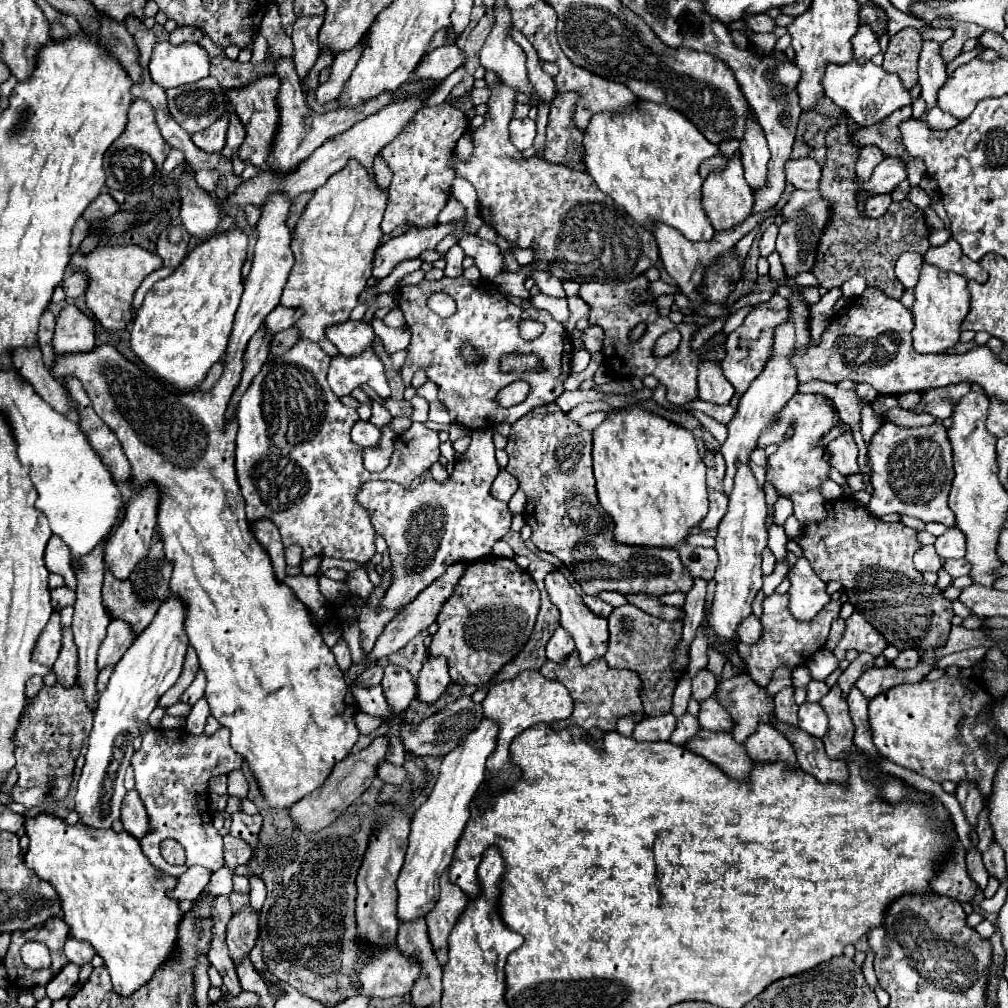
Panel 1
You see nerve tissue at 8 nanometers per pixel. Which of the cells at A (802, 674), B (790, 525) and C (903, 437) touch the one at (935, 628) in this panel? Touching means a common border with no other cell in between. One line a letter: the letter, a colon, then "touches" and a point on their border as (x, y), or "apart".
A: apart
B: touches (799, 534)
C: touches (872, 513)

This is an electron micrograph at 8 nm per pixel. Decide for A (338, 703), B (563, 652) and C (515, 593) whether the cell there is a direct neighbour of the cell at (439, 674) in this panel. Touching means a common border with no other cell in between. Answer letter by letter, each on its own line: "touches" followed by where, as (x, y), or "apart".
A: apart
B: apart
C: touches (447, 663)

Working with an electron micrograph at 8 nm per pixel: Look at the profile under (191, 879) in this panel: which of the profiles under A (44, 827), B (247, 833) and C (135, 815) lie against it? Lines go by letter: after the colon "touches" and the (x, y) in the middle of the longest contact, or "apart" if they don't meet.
A: touches (171, 890)
B: apart
C: apart

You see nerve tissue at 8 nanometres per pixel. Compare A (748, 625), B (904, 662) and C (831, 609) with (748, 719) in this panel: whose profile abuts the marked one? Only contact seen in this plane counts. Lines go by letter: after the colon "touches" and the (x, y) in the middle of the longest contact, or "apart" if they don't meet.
A: apart
B: apart
C: touches (754, 679)

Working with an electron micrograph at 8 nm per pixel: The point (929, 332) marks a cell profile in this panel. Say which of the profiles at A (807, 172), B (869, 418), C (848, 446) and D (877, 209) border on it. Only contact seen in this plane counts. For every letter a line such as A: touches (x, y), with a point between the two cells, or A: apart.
A: apart
B: apart
C: apart
D: apart

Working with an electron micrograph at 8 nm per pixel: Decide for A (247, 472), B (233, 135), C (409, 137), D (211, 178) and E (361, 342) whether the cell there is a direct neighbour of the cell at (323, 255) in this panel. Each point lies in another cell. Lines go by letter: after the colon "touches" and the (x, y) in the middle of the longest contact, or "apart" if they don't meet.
A: touches (309, 340)
B: apart
C: touches (384, 212)
D: apart
E: touches (334, 324)

